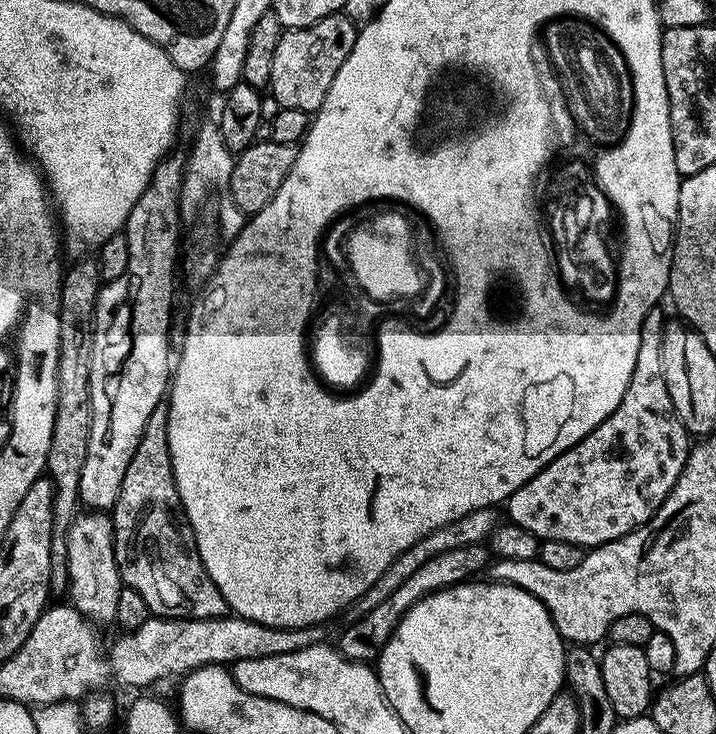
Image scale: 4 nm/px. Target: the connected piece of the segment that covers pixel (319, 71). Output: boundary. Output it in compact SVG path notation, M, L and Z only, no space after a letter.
M343 11L322 18L305 28L285 30L280 35L278 50L274 50L270 85L270 93L278 100L280 107L315 114L322 102L326 102L326 94L338 70L342 70L342 62L350 58L357 31L357 25Z

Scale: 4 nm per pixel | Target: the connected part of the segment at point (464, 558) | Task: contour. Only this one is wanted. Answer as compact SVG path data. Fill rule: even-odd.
M484 544L458 546L454 550L444 550L442 554L434 554L434 558L430 558L425 564L418 566L418 570L414 570L414 574L410 574L410 578L406 578L406 582L402 582L402 586L398 586L398 590L394 590L394 594L390 594L390 598L378 602L378 606L374 606L374 610L370 610L365 616L355 617L351 621L353 624L340 636L338 651L351 660L375 661L379 657L380 651L386 646L386 642L392 637L397 622L422 597L429 596L432 592L441 592L443 588L453 588L455 584L462 584L479 577L476 575L479 572L481 575L489 563L490 552Z

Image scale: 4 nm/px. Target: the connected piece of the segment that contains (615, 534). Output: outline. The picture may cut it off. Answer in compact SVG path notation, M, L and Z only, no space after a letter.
M657 306L646 314L634 374L630 374L630 386L626 386L622 402L618 402L616 409L597 428L590 430L586 438L551 460L542 471L534 474L534 478L530 478L530 482L508 497L507 519L511 523L522 526L522 530L530 530L530 534L539 536L541 541L561 540L591 550L641 528L670 494L684 469L690 437L674 410L674 402L670 402L666 378L662 378L662 334L666 323L662 309Z

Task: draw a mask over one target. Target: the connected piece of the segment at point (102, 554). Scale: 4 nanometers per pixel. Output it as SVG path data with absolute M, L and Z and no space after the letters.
M84 510L72 519L66 542L68 551L68 591L73 608L93 625L112 624L116 618L118 594L122 587L116 561L116 531L112 517L104 510Z

